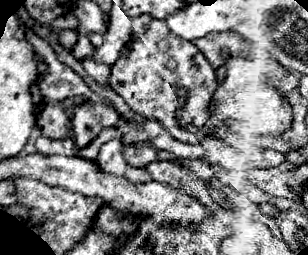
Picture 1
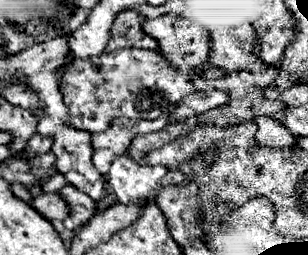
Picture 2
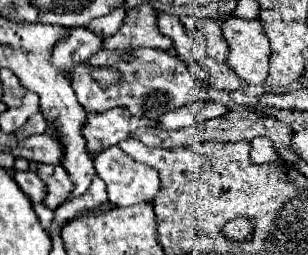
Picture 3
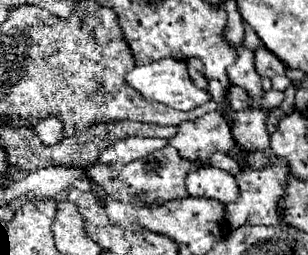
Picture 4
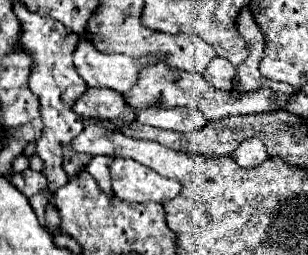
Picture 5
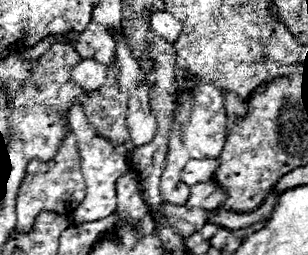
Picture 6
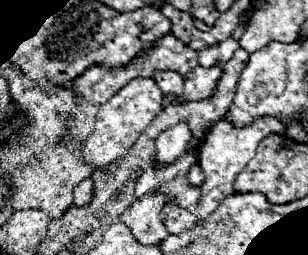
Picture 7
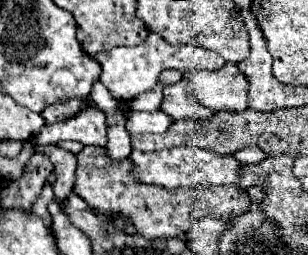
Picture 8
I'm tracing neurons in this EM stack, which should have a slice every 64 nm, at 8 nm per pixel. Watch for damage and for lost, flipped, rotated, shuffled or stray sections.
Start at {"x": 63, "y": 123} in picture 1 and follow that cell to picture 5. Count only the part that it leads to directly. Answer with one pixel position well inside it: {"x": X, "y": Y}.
{"x": 32, "y": 182}

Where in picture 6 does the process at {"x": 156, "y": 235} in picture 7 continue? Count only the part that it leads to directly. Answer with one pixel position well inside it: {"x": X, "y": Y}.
{"x": 96, "y": 42}

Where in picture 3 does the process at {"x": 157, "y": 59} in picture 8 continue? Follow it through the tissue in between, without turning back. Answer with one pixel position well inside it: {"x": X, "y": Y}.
{"x": 109, "y": 77}

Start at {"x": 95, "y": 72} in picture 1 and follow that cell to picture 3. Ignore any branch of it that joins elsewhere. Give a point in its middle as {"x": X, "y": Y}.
{"x": 35, "y": 126}

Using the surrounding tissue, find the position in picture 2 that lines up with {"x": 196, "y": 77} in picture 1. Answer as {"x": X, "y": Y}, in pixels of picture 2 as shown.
{"x": 141, "y": 67}

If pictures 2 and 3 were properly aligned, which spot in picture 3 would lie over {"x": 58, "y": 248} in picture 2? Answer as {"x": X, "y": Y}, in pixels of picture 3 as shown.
{"x": 38, "y": 229}

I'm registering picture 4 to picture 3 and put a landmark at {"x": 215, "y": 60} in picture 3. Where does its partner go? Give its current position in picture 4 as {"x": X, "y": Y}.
{"x": 104, "y": 215}

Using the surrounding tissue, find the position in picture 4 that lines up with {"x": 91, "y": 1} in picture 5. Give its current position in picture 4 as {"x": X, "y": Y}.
{"x": 236, "y": 253}

